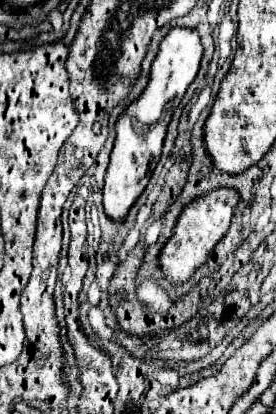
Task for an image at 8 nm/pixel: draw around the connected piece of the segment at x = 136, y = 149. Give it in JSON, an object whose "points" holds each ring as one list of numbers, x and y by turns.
{"points":[[171,28,159,46,159,54,151,68,151,80,145,92,123,112,117,122,115,148,111,152,111,162,105,176,103,188,103,208,111,220,123,222,145,190,153,168,161,158,161,148,165,142,167,126,171,122,175,106,179,106,189,84,195,80,203,56,201,36,193,28]]}

